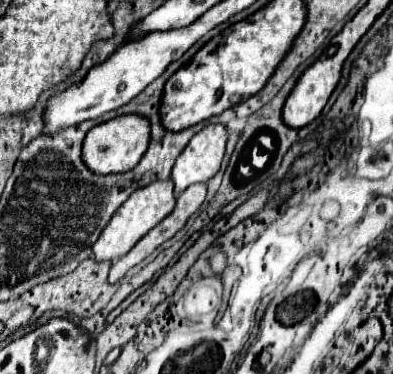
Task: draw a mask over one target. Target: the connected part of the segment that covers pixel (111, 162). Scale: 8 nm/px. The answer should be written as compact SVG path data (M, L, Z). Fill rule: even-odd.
M126 113L88 131L84 139L82 159L88 169L96 173L124 173L138 165L142 153L146 153L146 145L150 145L150 121L146 121L146 117L138 117L136 113Z

